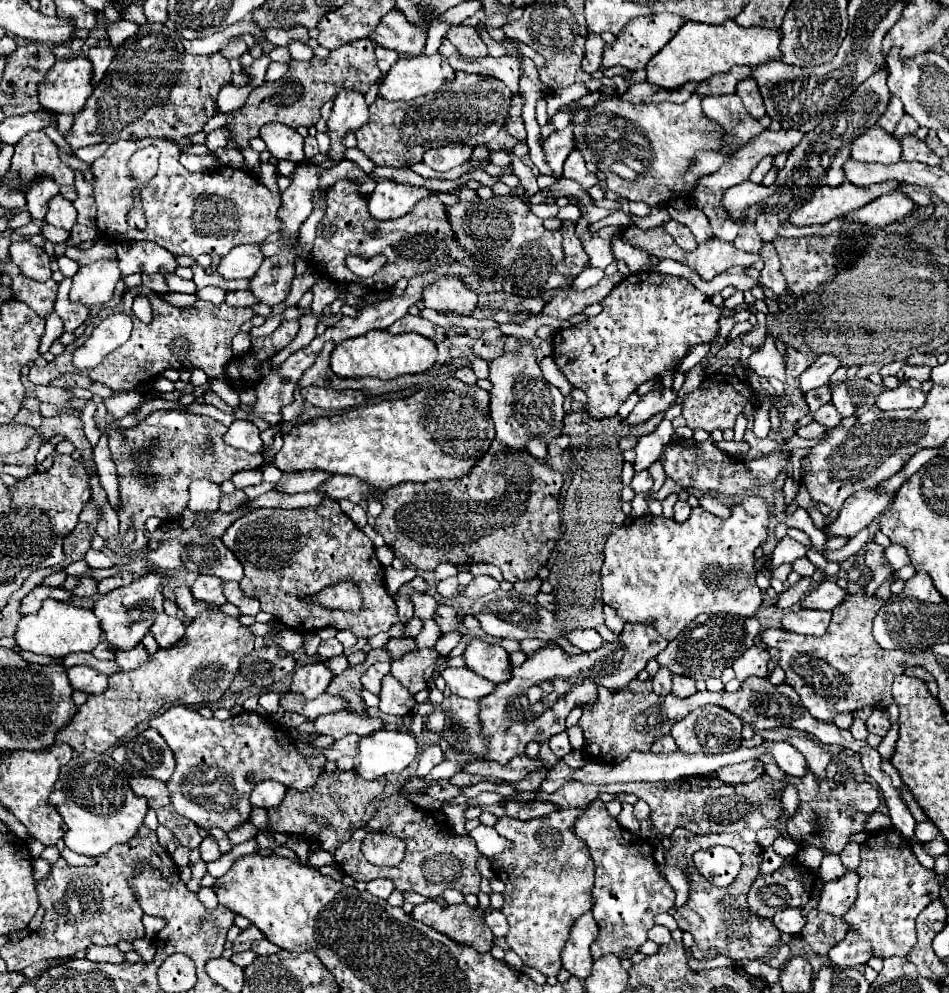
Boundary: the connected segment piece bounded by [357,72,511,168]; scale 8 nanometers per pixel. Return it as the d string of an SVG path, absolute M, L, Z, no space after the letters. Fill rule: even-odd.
M457 72L455 80L443 90L443 100L427 100L427 96L411 102L387 102L377 96L369 108L369 122L357 130L357 148L377 166L409 168L423 160L423 152L445 146L449 142L487 144L501 130L509 114L509 90L501 80Z

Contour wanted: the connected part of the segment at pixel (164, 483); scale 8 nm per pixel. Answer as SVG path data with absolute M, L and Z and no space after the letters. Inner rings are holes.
M157 410L143 418L137 428L125 430L117 428L115 418L107 412L105 422L111 458L117 464L123 506L119 512L121 532L119 536L105 540L105 545L119 556L127 556L147 546L145 520L149 516L157 516L163 522L181 518L181 512L187 508L189 484L193 480L205 478L219 484L229 480L239 470L257 468L263 464L261 454L249 454L243 450L229 448L223 442L223 434L227 432L227 428L209 416L195 416L177 410ZM129 528L135 528L135 542L127 548L122 548L121 540L125 536L125 530Z

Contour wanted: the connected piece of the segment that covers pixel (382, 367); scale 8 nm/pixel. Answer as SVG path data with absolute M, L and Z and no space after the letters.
M387 330L367 332L357 338L349 338L343 344L337 344L331 354L331 370L339 378L379 378L391 380L403 374L419 374L429 370L437 362L437 346L433 340L421 334L389 334Z

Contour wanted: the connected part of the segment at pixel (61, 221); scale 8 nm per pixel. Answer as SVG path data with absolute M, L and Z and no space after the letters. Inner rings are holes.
M61 194L53 196L49 200L49 212L47 212L45 222L59 226L59 228L65 228L65 230L71 230L77 222L77 210L75 210L73 202L65 200Z

